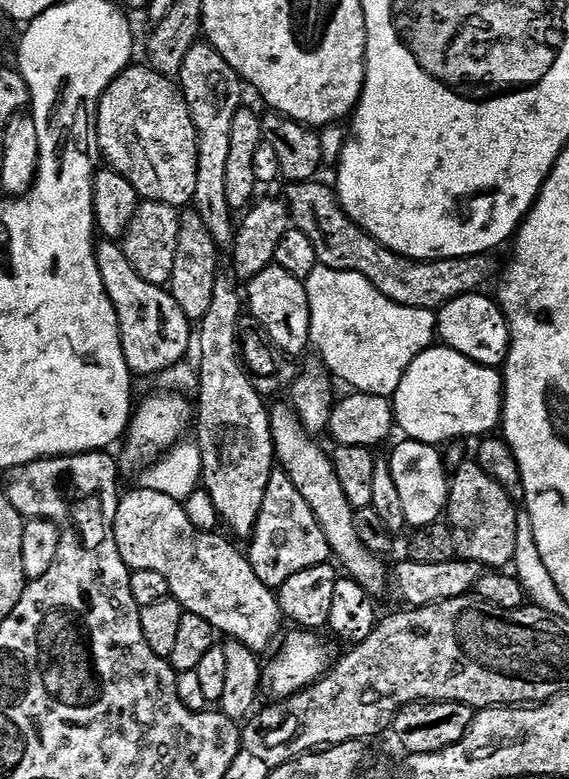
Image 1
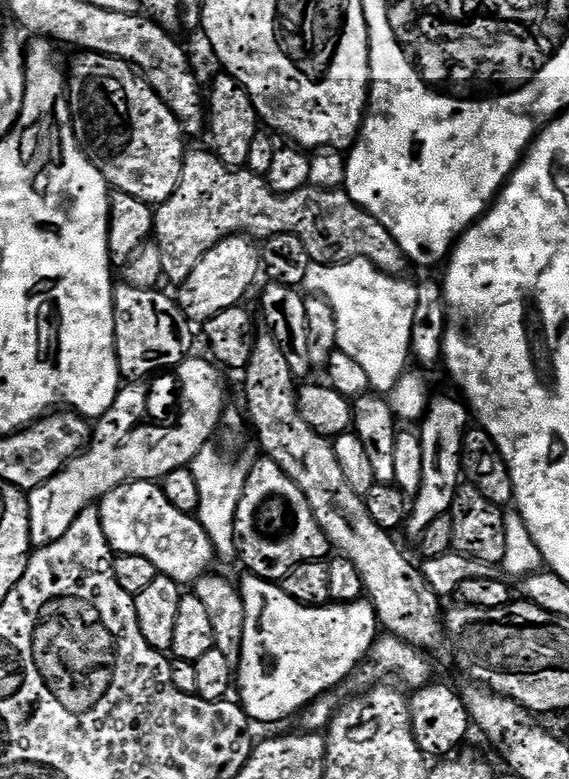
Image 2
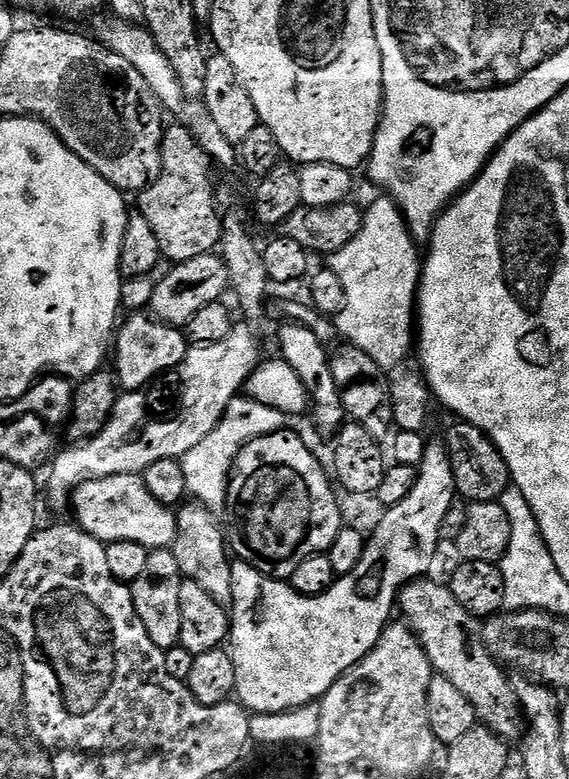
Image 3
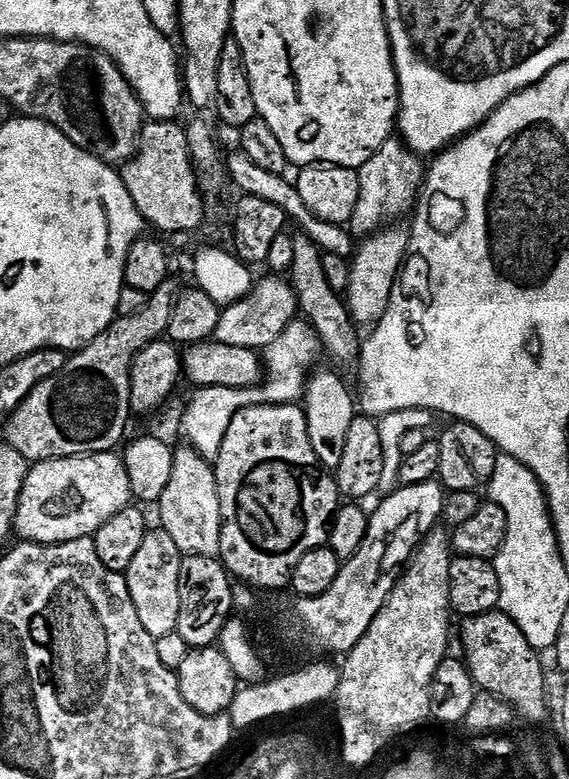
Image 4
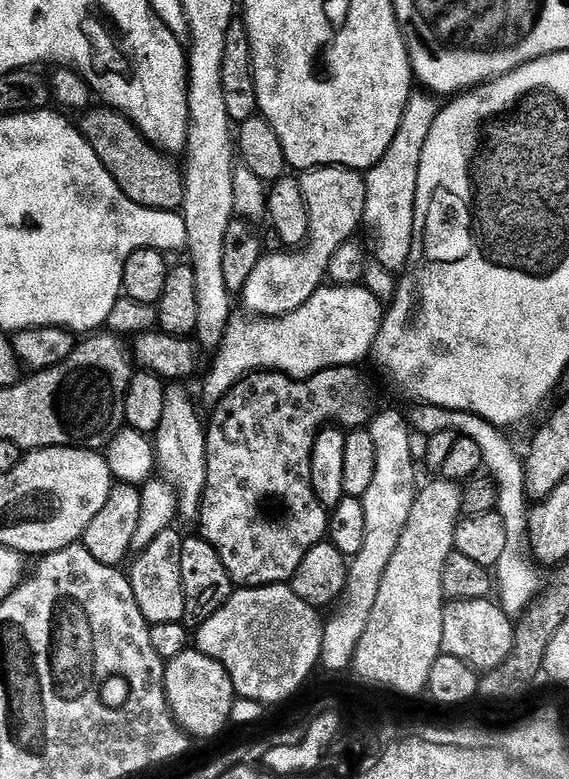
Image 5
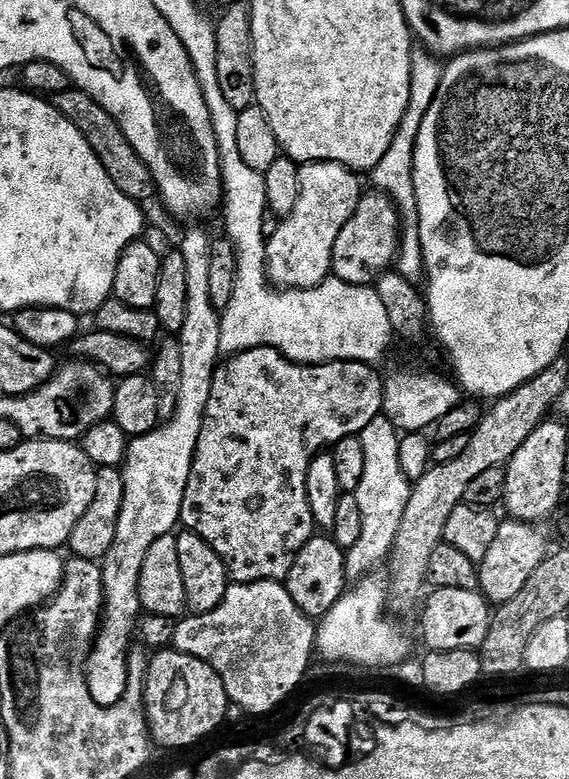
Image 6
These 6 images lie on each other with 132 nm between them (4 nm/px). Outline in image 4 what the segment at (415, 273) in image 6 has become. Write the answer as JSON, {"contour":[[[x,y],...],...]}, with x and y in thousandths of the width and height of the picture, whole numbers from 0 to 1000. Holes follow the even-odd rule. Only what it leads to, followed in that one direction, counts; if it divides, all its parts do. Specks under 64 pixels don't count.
{"contour":[[[701,178],[677,182],[657,203],[645,205],[629,218],[633,222],[633,253],[615,284],[615,293],[627,304],[645,306],[670,293],[687,289],[710,271],[722,268],[749,230],[749,216],[740,202],[722,195]]]}

